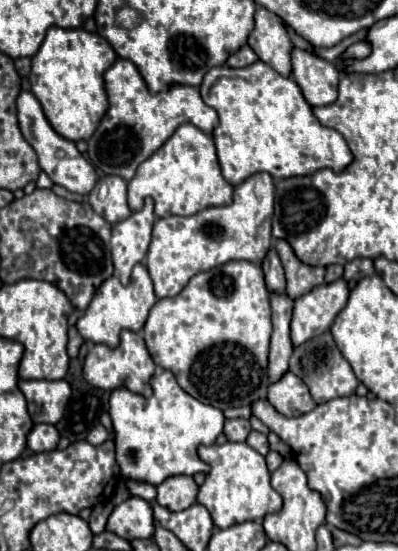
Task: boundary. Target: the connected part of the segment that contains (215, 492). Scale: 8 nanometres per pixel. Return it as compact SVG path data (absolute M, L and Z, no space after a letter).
M226 442L222 446L200 446L198 456L210 466L210 472L198 490L198 504L208 508L218 528L230 528L240 522L258 520L282 508L282 496L270 486L270 472L266 468L264 456L260 456L248 444Z

